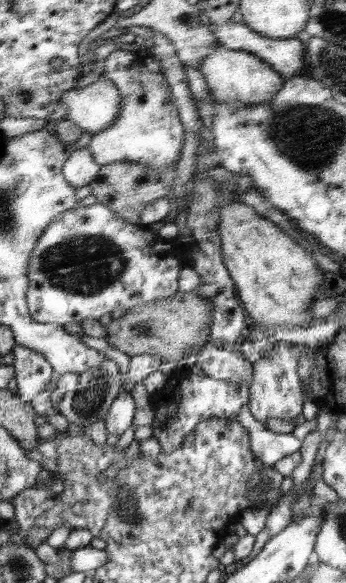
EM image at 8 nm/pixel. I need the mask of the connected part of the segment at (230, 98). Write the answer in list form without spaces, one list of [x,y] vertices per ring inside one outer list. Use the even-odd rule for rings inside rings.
[[[219,47],[209,53],[204,62],[201,62],[200,71],[215,101],[227,103],[227,105],[258,106],[259,103],[265,103],[271,100],[271,97],[279,94],[279,89],[285,84],[285,78],[258,55],[243,50],[229,50],[225,47]]]

